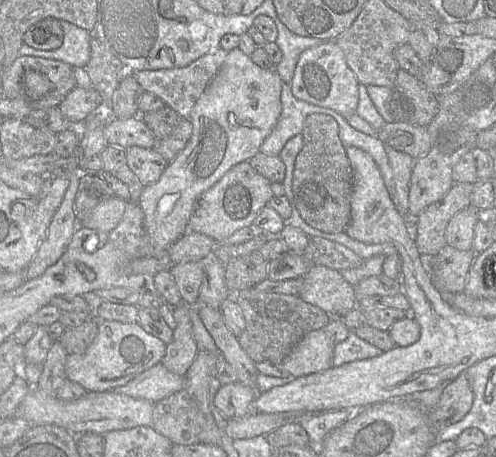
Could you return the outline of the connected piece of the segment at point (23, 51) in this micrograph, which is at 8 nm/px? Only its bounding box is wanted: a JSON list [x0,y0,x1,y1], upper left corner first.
[19,20,92,67]

